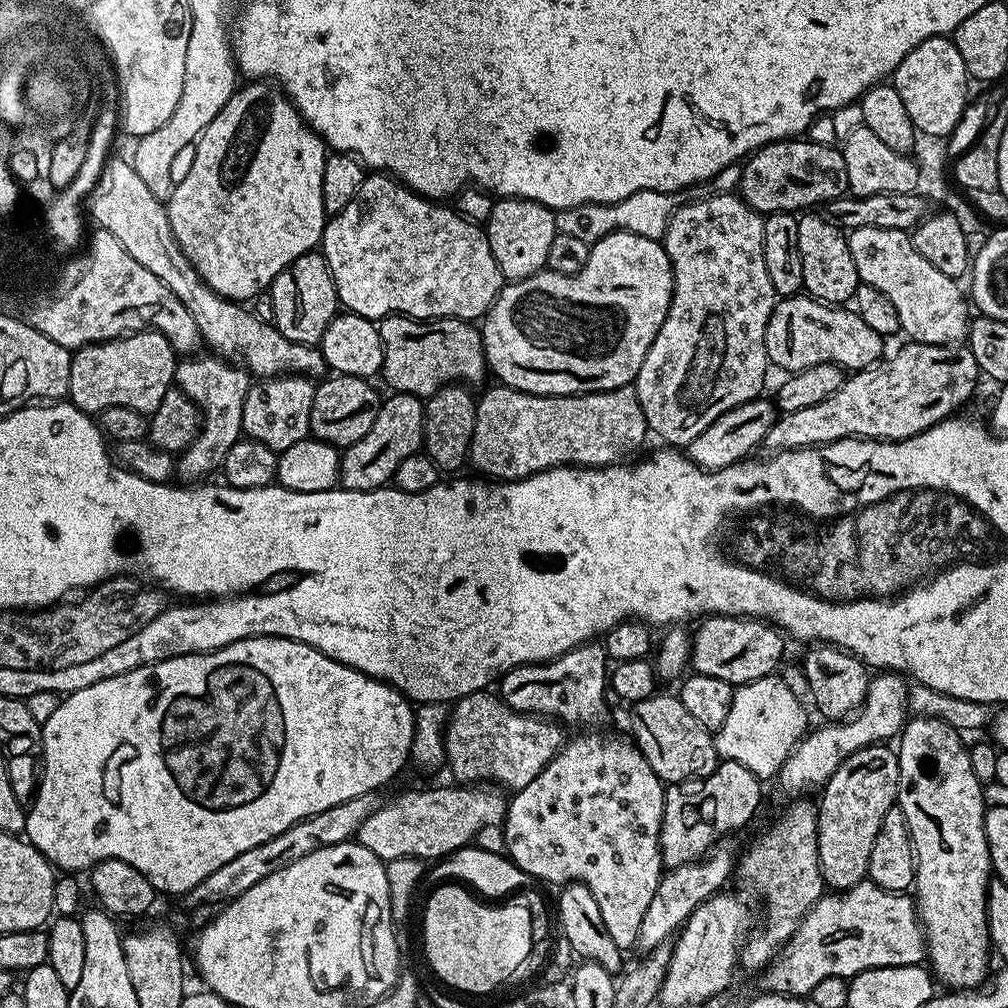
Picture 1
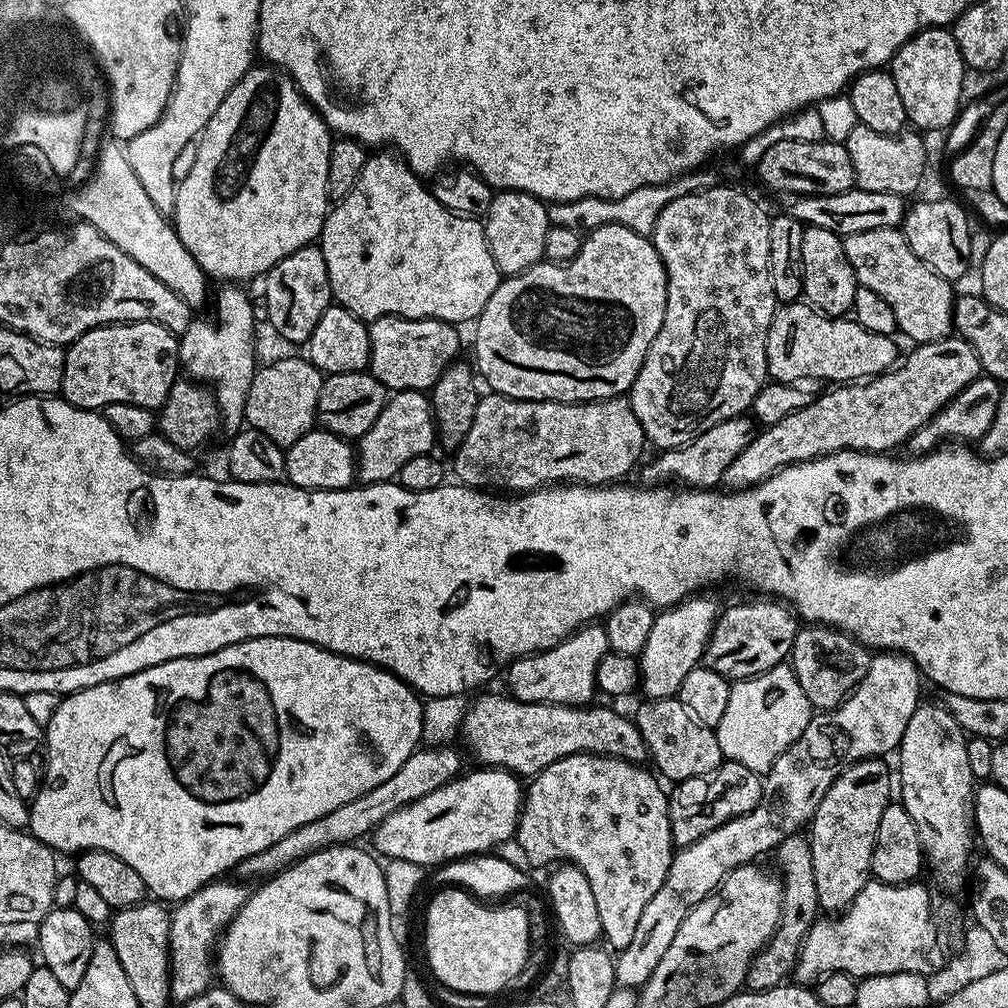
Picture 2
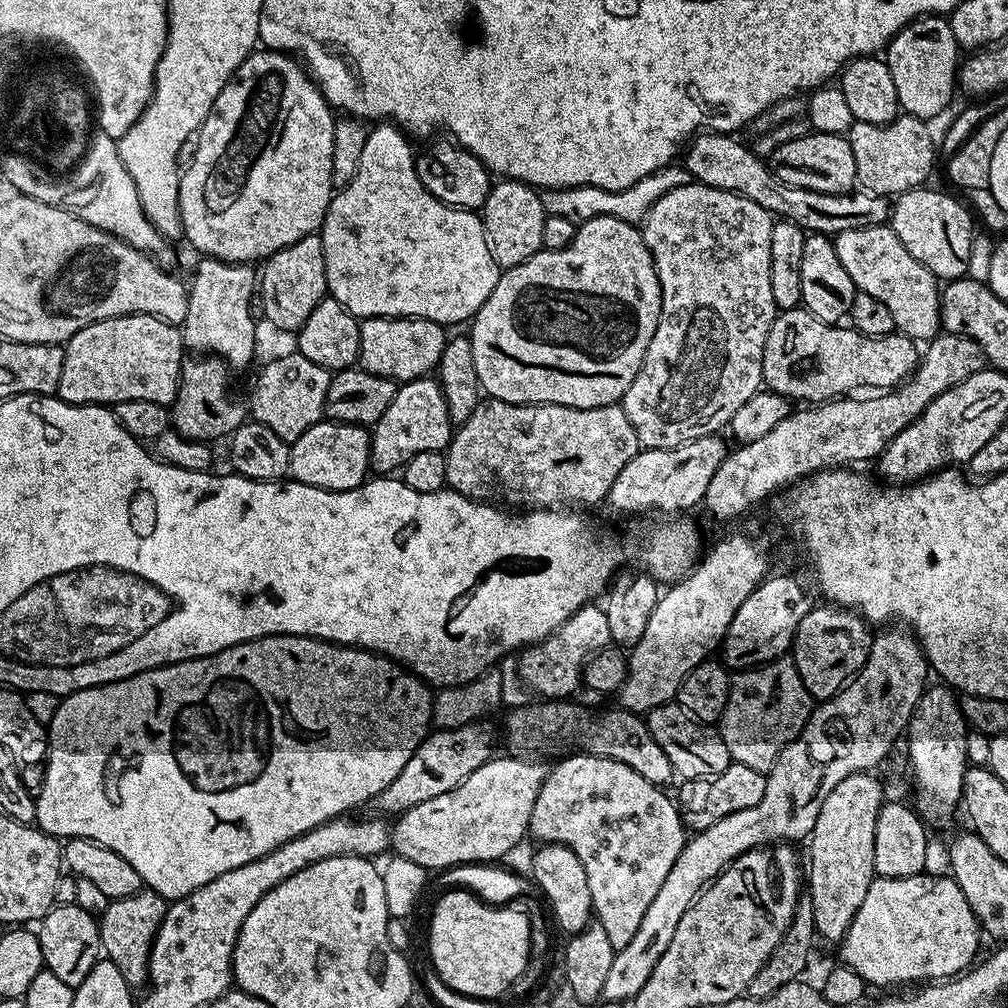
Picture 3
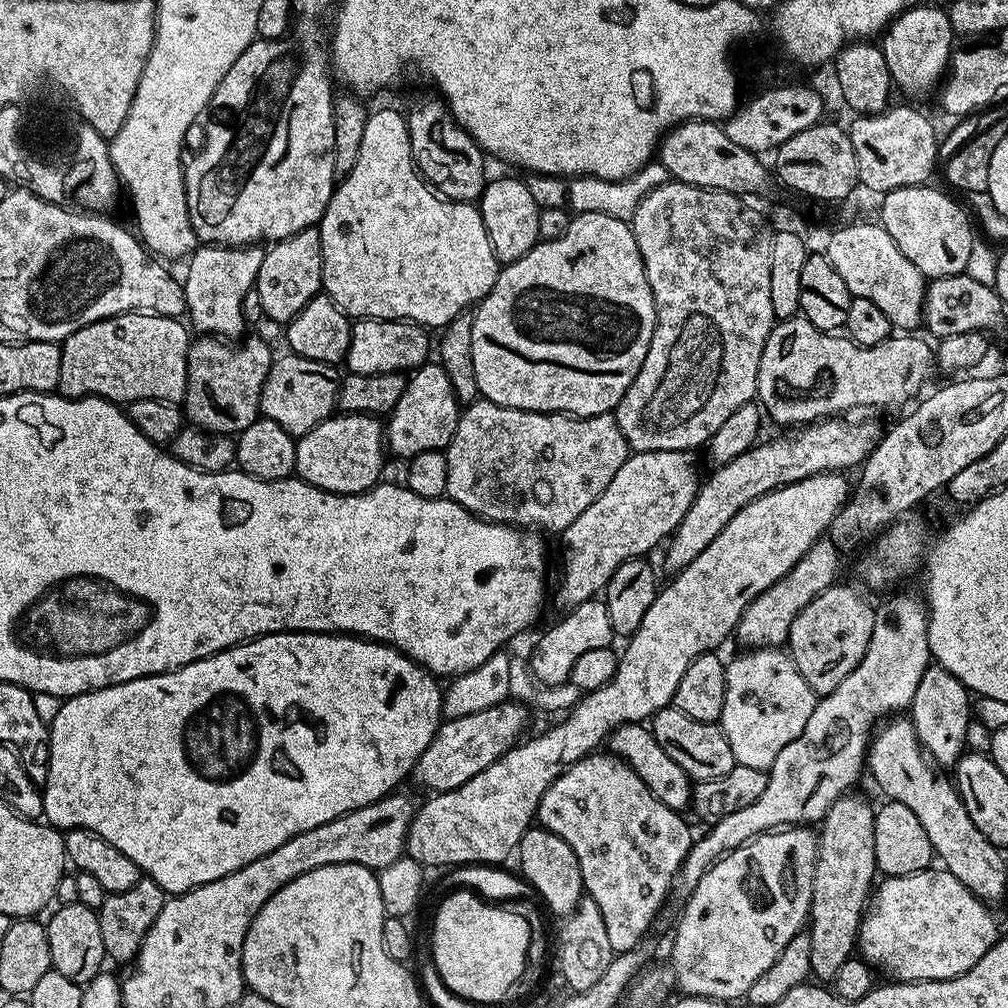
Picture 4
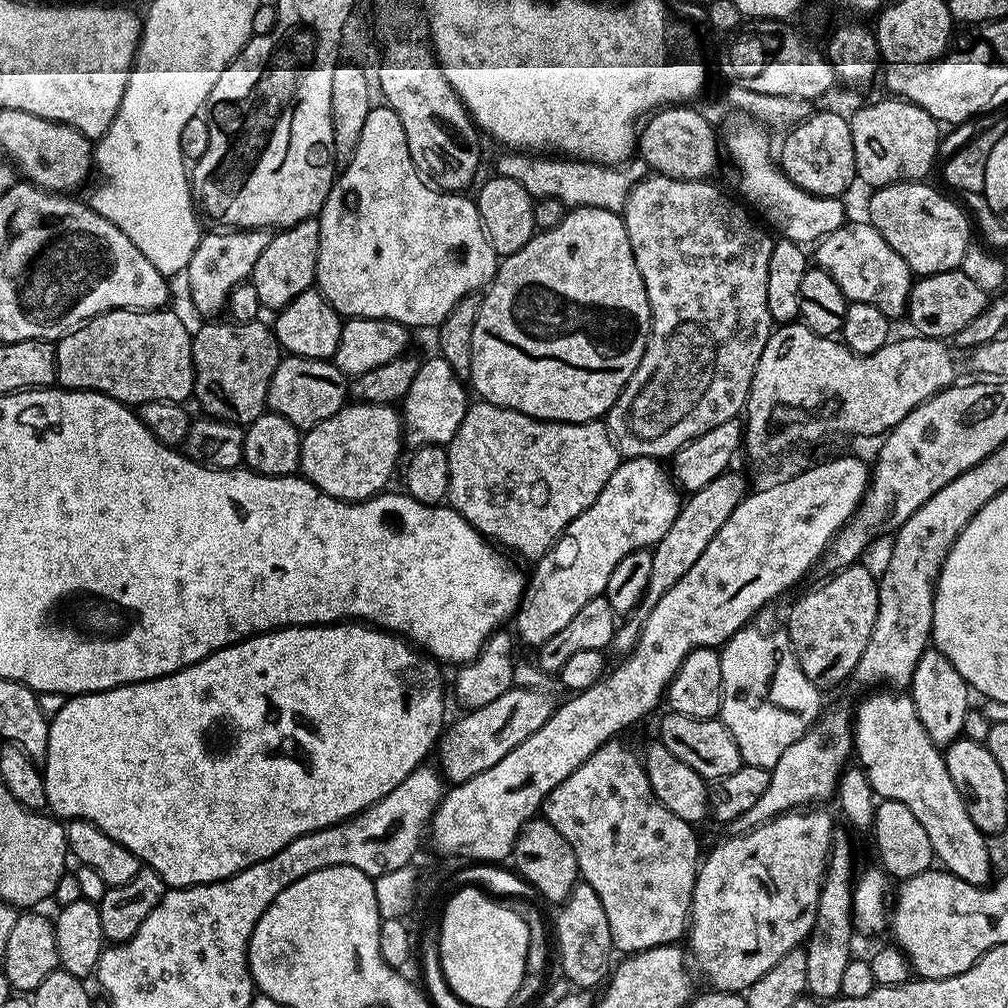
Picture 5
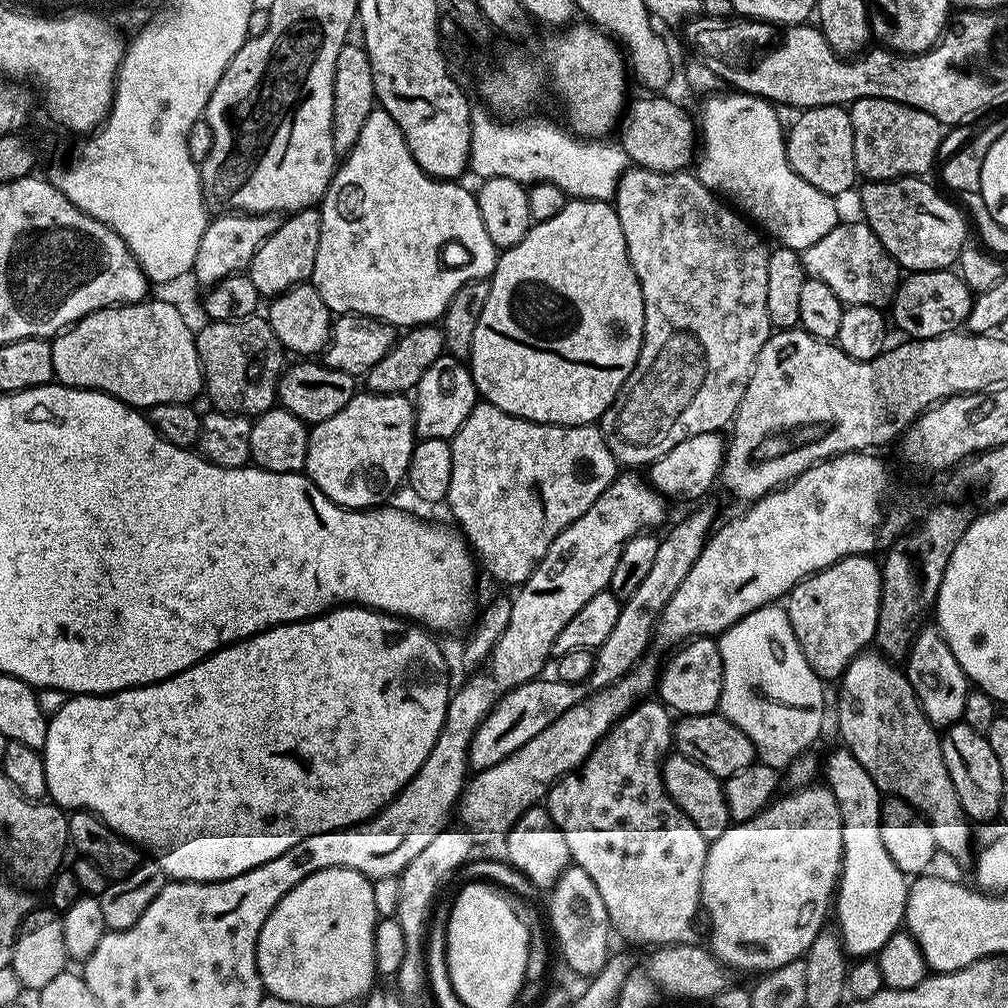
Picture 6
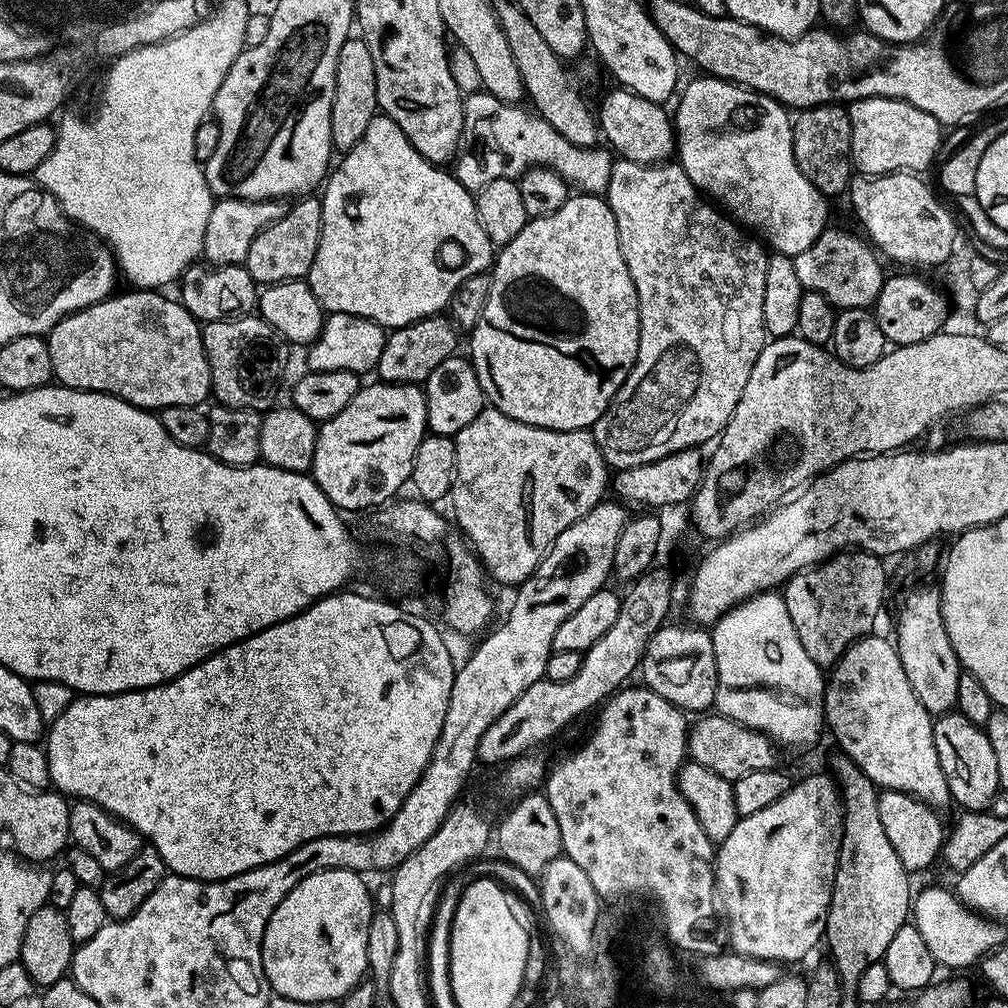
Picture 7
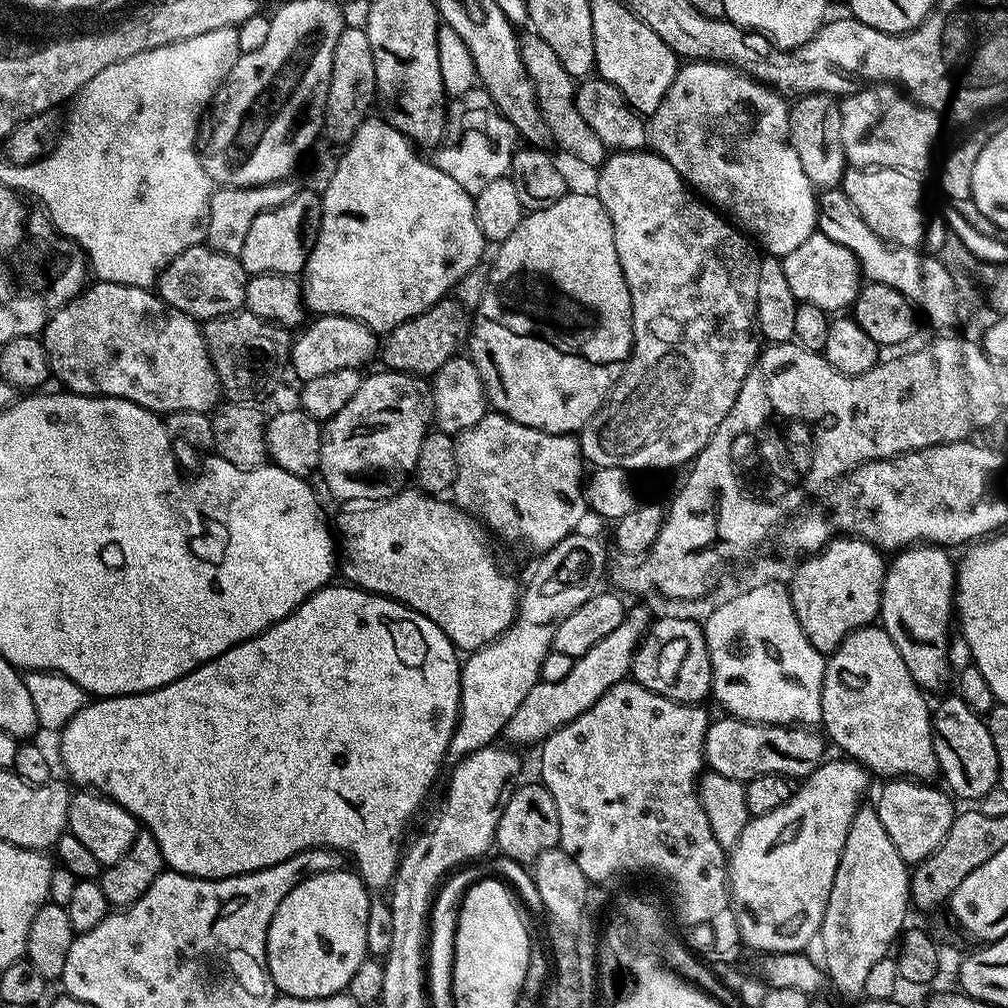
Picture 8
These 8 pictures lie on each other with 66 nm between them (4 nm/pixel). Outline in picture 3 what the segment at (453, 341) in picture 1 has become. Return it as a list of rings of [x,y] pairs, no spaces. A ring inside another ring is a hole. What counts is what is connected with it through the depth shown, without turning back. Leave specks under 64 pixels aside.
[[[369,316],[360,320],[359,367],[372,375],[395,382],[419,380],[439,365],[446,332],[432,320],[421,320],[406,316]]]

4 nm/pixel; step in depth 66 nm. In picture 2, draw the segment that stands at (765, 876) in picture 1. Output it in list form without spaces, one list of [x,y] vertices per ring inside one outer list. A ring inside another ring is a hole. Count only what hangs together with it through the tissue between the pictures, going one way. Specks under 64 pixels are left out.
[[[797,834],[786,838],[774,850],[775,856],[777,864],[775,867],[778,869],[784,885],[780,925],[769,938],[768,945],[752,959],[752,965],[746,970],[744,983],[747,991],[750,992],[777,988],[779,984],[785,983],[793,975],[796,961],[800,959],[800,947],[804,945],[804,936],[816,923],[818,913],[821,911],[818,892],[815,889],[814,858],[811,856],[809,837]]]

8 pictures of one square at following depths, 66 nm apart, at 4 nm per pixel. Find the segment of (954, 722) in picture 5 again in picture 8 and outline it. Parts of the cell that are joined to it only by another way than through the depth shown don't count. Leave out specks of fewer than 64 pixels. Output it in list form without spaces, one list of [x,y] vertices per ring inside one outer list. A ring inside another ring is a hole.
[[[909,546],[886,564],[879,623],[890,634],[906,670],[921,690],[936,688],[948,672],[948,619],[954,616],[957,565],[940,546]]]

